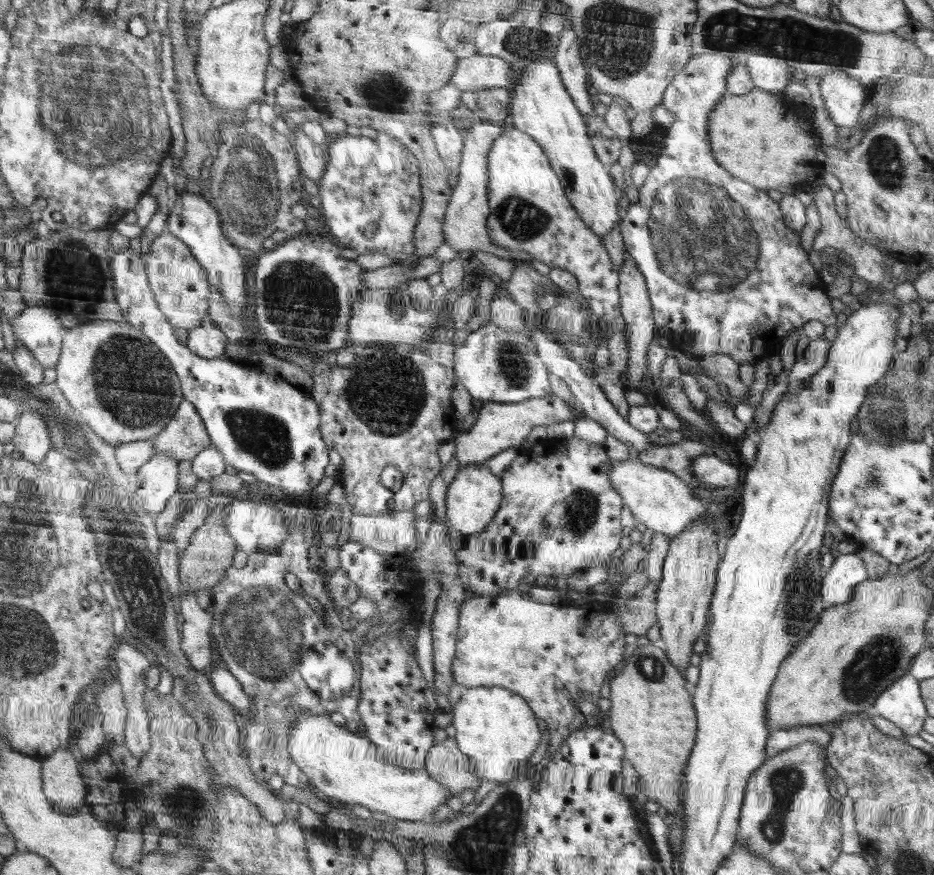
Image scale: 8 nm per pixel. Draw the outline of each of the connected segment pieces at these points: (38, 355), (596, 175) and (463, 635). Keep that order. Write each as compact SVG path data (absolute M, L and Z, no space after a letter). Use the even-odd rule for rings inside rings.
M26 307L16 318L8 319L16 339L29 348L32 356L38 360L43 368L56 368L60 358L63 335L66 328L61 318L44 307Z
M540 58L528 64L519 75L518 82L510 88L514 129L533 137L542 148L546 148L546 152L550 152L549 163L554 164L554 172L566 180L566 192L570 192L570 200L574 200L573 207L578 208L582 220L598 236L608 234L620 220L612 176L604 168L596 150L592 150L587 124L584 124L582 112L569 91L564 90L565 84L560 80L557 66L552 60Z
M516 588L510 591L505 591L497 597L469 598L462 603L459 612L460 616L457 629L457 641L455 644L455 657L451 664L453 679L457 684L461 685L463 689L474 687L502 687L510 689L512 692L525 697L525 699L528 700L530 707L532 707L533 711L538 715L538 718L543 720L544 726L553 734L551 735L547 753L552 756L551 760L554 758L554 754L562 748L562 744L564 744L565 740L569 738L570 734L574 731L582 730L582 720L584 720L584 729L590 728L590 726L598 726L598 720L602 722L602 712L600 712L598 706L594 704L596 698L600 700L600 694L596 696L596 692L600 692L600 686L602 686L604 678L608 676L608 672L614 670L614 666L624 658L624 646L626 646L626 642L624 642L624 634L622 634L622 632L624 632L625 628L623 628L623 622L620 620L620 615L618 615L618 620L616 620L616 614L614 614L614 612L618 612L618 608L622 605L619 600L616 600L618 593L614 597L614 600L610 602L595 600L591 588L588 588L586 591L582 592L582 594L583 598L581 600L570 599L570 606L552 606L552 604L538 602L537 600L530 598L527 594L523 594ZM588 612L606 612L606 614L602 614L602 618L594 614L594 616L592 616L592 622L590 622Z

